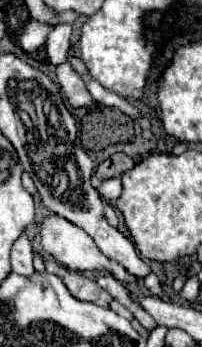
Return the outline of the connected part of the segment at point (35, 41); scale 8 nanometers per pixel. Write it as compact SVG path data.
M30 19L28 25L26 25L26 29L24 29L24 33L22 33L22 37L20 37L22 49L24 49L26 53L32 53L32 51L36 51L38 47L42 47L42 45L46 43L48 31L50 31L48 25Z

